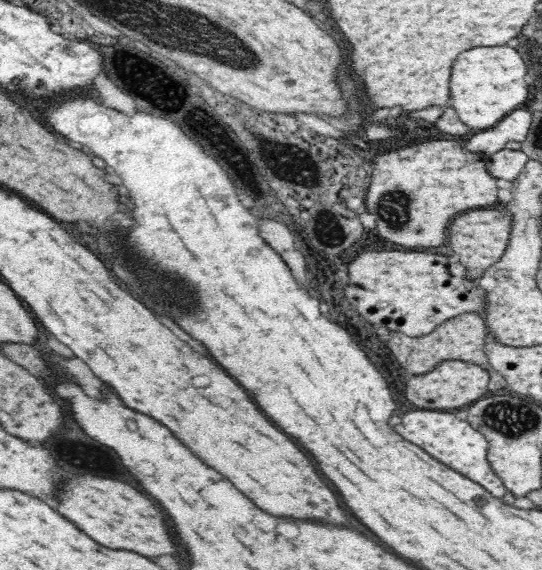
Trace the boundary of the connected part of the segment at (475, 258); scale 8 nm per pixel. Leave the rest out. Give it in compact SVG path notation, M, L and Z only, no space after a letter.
M502 207L497 209L477 208L468 211L465 215L457 215L457 219L450 223L449 247L451 247L451 253L459 255L458 262L467 269L467 279L480 278L488 267L499 261L510 240L511 224L512 215Z

